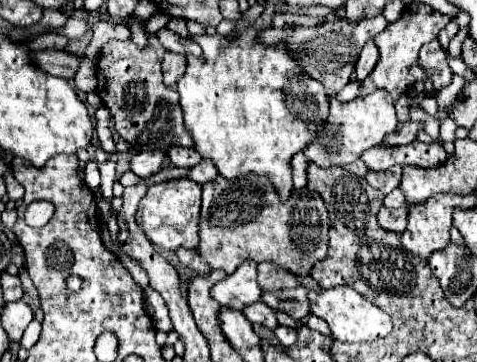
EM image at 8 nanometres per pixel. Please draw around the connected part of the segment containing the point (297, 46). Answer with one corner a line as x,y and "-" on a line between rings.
377,16
361,22
349,22
349,20
335,20
335,22
325,22
323,26
313,26
313,28
291,28
291,30
281,30
281,28
267,28
259,34
259,42
263,46
279,46
285,44
287,50
291,50
291,58
299,62
299,68
319,80
325,88
335,88
339,92
351,78
351,72
355,70
355,62
359,58
359,50
367,40
371,40
375,34
383,32
387,26
387,20

